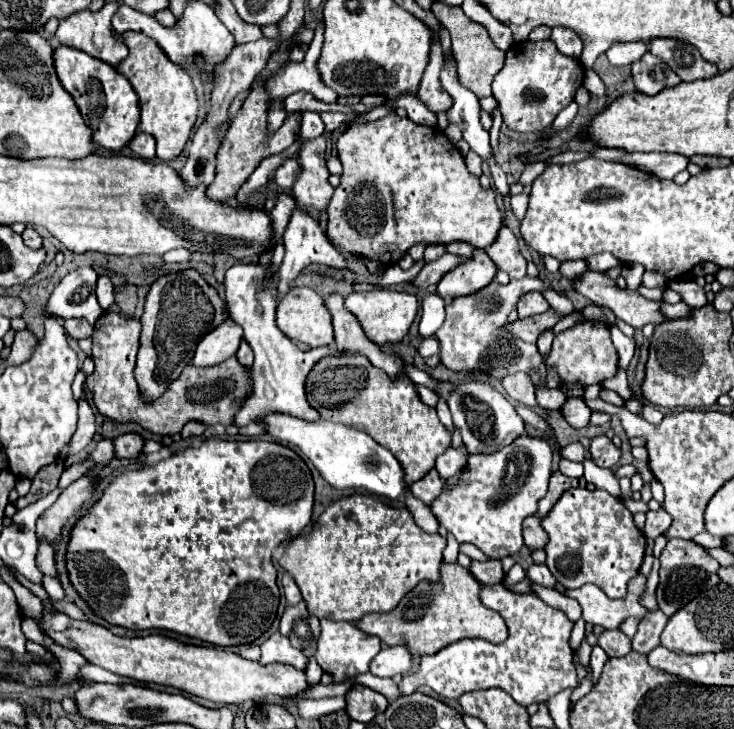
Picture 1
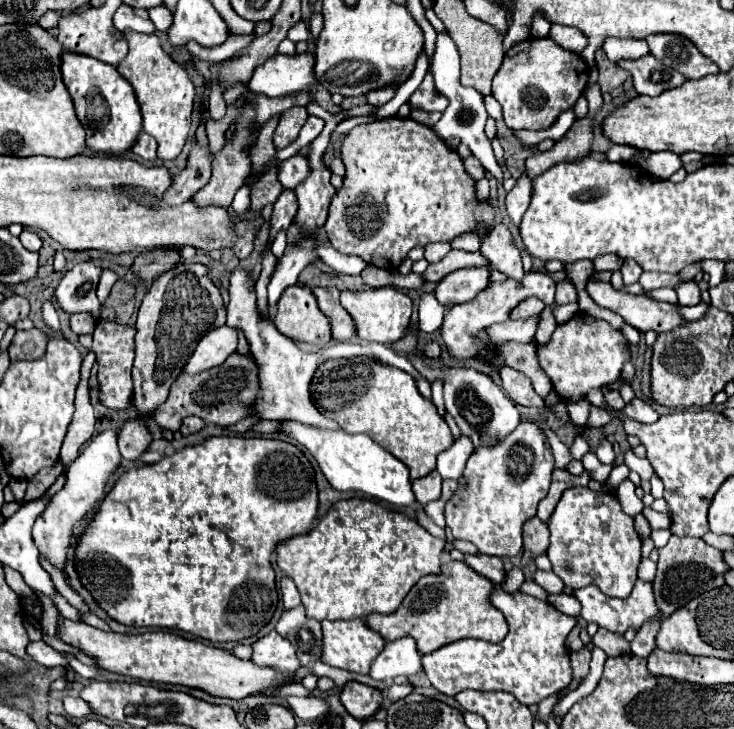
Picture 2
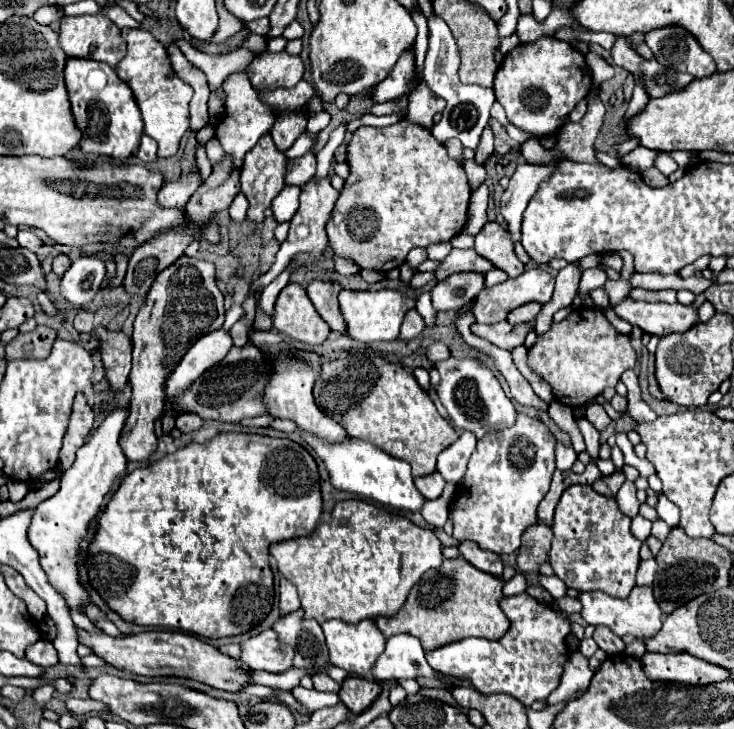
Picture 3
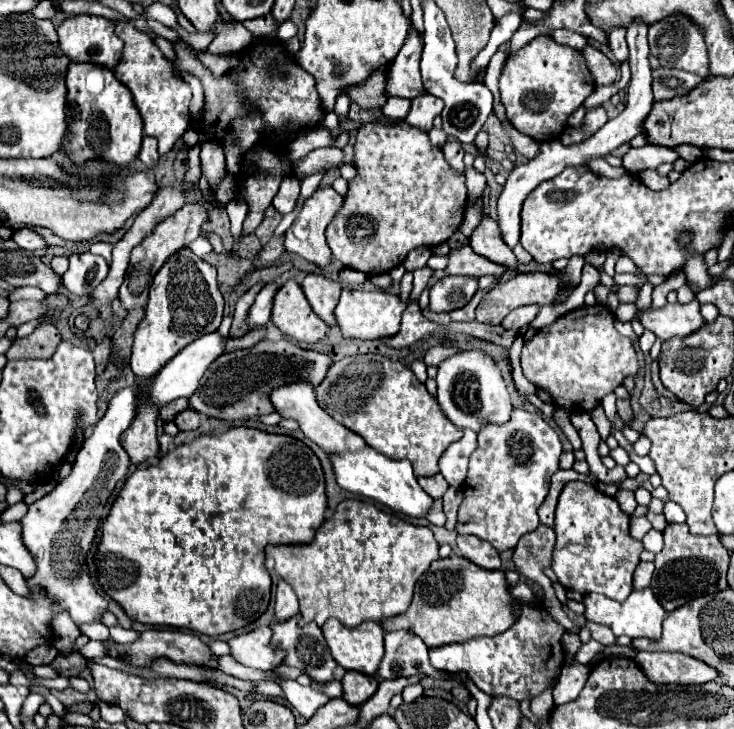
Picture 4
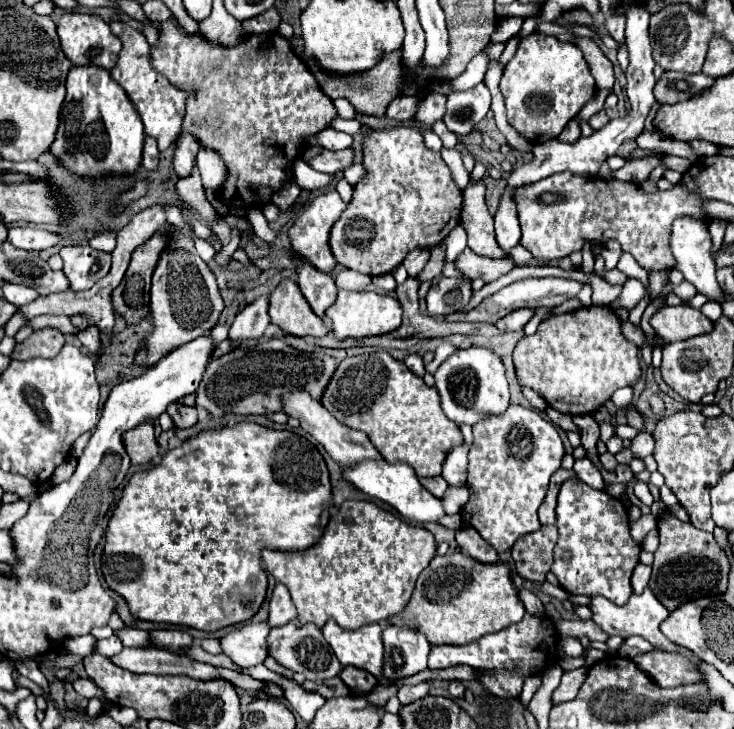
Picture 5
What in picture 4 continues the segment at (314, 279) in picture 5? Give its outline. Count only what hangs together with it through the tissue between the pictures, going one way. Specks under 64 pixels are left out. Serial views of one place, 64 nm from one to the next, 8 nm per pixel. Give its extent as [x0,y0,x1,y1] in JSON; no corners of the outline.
[302,274,340,326]

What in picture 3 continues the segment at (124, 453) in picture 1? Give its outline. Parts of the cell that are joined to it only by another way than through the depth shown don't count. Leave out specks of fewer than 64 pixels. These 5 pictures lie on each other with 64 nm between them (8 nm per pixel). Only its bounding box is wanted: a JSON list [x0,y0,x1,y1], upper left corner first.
[120,256,224,462]

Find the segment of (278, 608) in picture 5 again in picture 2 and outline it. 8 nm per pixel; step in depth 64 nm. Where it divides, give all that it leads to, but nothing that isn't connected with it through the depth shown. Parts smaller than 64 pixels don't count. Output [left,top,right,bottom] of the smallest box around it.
[280,578,300,610]

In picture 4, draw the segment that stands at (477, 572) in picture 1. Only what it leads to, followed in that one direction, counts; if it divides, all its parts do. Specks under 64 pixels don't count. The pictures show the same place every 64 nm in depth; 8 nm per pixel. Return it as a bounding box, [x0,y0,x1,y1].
[458,536,500,570]

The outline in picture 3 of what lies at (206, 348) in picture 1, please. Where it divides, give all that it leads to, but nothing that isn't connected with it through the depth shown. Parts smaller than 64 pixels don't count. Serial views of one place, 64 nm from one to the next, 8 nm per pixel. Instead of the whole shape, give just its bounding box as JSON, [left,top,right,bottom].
[166,328,234,396]

